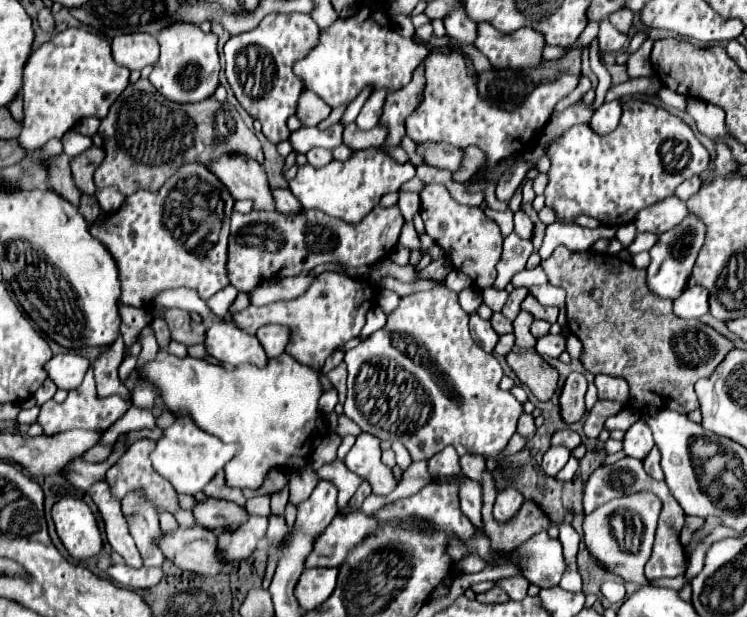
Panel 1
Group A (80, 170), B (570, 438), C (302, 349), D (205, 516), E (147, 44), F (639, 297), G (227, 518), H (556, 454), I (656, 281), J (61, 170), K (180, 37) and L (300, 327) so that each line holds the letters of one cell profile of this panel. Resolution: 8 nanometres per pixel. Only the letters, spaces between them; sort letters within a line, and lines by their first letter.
A
B
C L
D G
E
F
H
I
J
K

